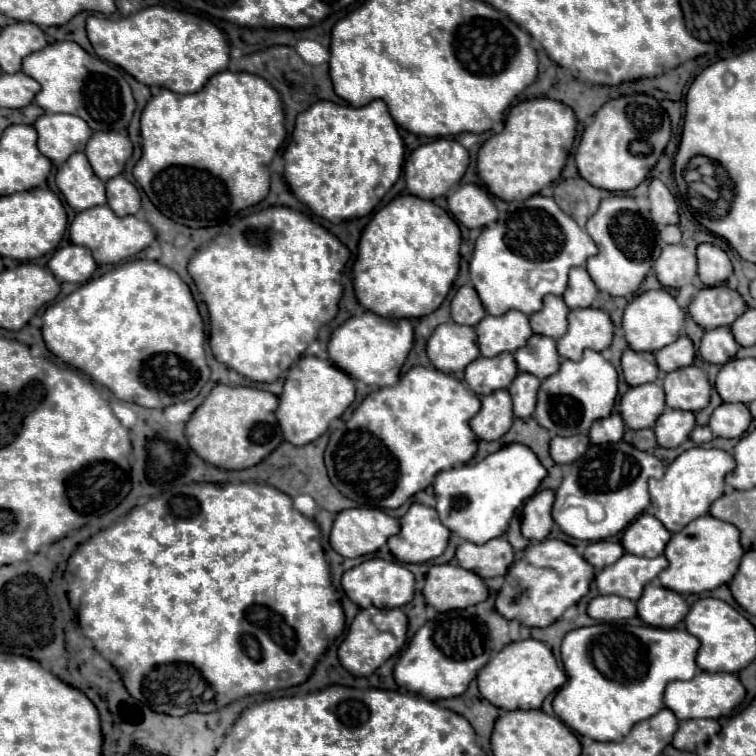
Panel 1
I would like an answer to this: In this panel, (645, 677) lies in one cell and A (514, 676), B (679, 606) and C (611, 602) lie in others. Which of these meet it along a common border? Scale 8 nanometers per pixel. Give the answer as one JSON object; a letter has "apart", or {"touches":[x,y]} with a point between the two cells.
{"A":{"touches":[563,685]},"B":{"touches":[661,627]},"C":{"touches":[610,621]}}

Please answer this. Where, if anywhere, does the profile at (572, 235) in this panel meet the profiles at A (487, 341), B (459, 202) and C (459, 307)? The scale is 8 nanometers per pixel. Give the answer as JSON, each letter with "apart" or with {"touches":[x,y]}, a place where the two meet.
{"A":{"touches":[507,311]},"B":{"touches":[493,223]},"C":{"touches":[479,296]}}

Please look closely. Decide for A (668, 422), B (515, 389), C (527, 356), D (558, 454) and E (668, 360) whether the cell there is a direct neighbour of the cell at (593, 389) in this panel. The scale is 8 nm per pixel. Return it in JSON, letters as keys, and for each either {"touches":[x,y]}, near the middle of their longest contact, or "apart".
{"A":"apart","B":{"touches":[536,397]},"C":{"touches":[554,372]},"D":{"touches":[569,436]},"E":"apart"}

